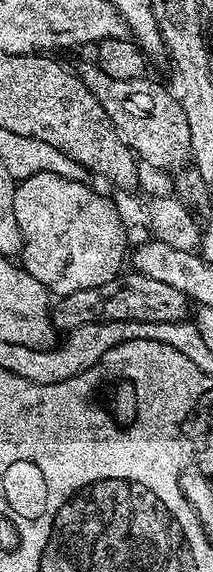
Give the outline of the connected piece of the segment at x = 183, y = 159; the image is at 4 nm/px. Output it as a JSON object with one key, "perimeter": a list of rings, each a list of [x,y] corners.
{"perimeter":[[[92,61],[78,67],[78,74],[90,93],[94,93],[98,105],[102,105],[121,141],[141,164],[149,163],[160,171],[175,173],[191,160],[190,125],[186,122],[186,113],[165,84],[163,87],[151,77],[121,81],[119,77],[110,77],[110,73],[102,73]]]}

